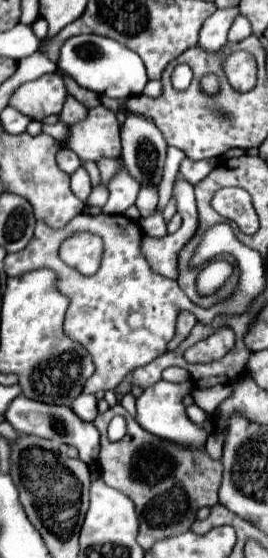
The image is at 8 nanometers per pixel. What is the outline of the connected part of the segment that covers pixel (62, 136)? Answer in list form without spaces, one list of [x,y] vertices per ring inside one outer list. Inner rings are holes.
[[[56,122],[56,124],[42,124],[42,132],[50,134],[52,138],[56,138],[60,144],[66,140],[66,124],[64,124],[64,122]]]

